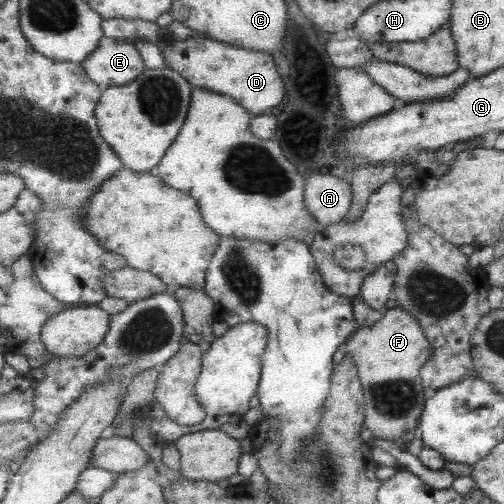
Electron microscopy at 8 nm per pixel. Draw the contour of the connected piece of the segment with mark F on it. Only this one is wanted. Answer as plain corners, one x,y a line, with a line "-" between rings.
400,307
383,312
383,317
370,327
359,327
346,343
346,351
355,360
365,397
365,426
374,438
392,440
408,450
419,433
427,396
421,370
432,358
429,342
419,320

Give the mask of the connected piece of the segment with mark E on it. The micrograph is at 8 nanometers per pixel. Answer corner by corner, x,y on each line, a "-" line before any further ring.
112,37
102,39
100,47
82,64
103,91
131,84
146,69
135,44

